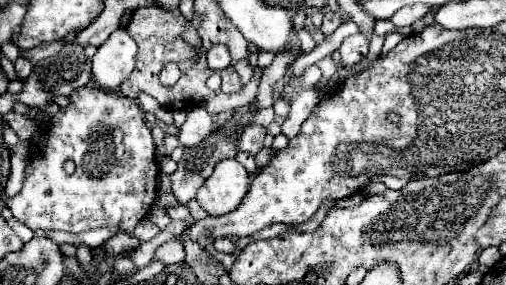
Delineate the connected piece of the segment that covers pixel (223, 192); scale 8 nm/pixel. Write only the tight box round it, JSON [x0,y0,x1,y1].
[197,159,249,215]

